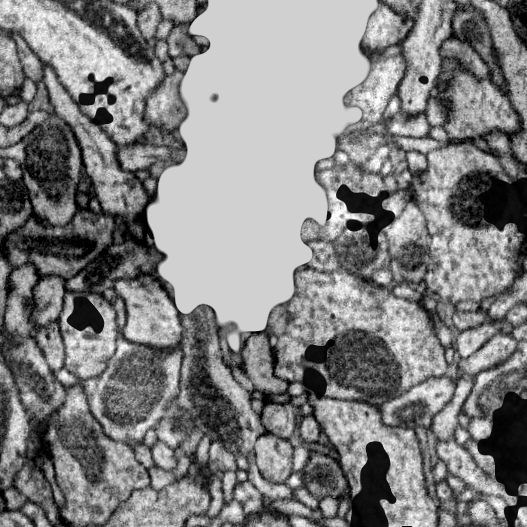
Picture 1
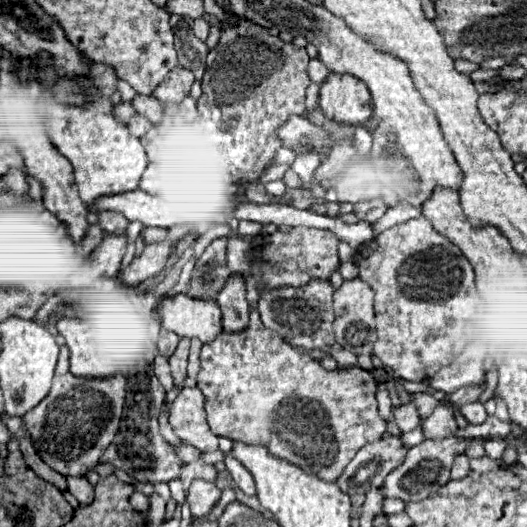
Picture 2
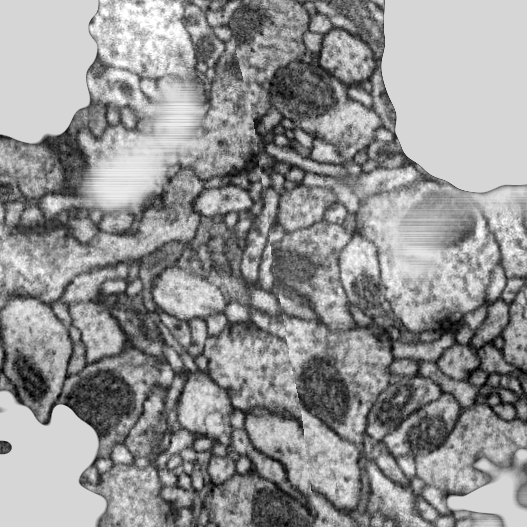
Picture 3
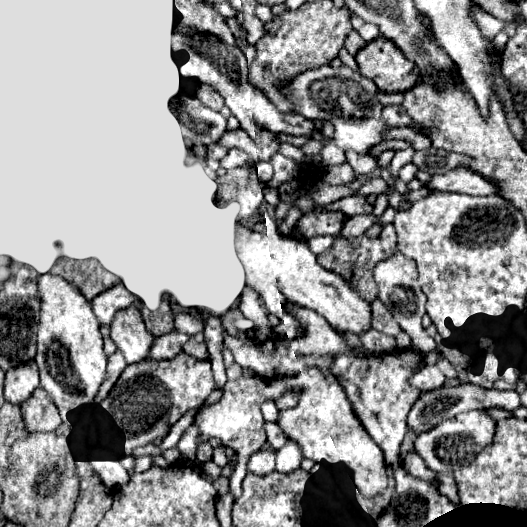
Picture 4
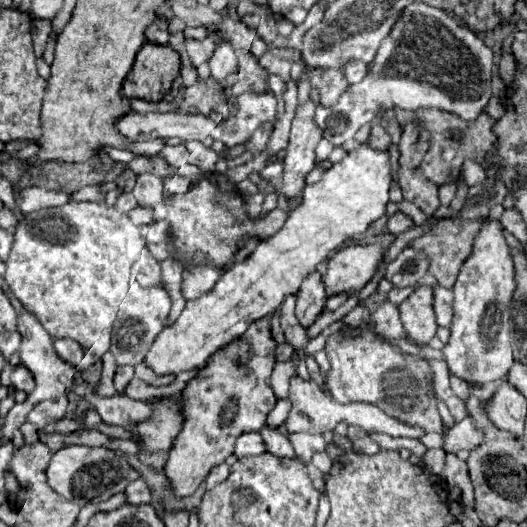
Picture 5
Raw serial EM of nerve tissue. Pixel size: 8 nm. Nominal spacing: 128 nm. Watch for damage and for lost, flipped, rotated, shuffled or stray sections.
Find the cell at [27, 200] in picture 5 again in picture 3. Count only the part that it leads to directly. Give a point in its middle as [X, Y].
[379, 181]

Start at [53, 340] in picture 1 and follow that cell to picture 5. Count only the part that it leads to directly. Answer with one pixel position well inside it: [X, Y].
[508, 410]

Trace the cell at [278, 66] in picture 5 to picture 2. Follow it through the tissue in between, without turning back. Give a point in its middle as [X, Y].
[192, 53]

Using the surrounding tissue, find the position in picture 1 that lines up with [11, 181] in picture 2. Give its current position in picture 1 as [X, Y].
[52, 145]

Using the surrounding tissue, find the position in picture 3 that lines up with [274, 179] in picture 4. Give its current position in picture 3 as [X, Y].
[242, 204]

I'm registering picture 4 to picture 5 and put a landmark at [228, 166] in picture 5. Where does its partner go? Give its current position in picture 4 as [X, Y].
[305, 139]

